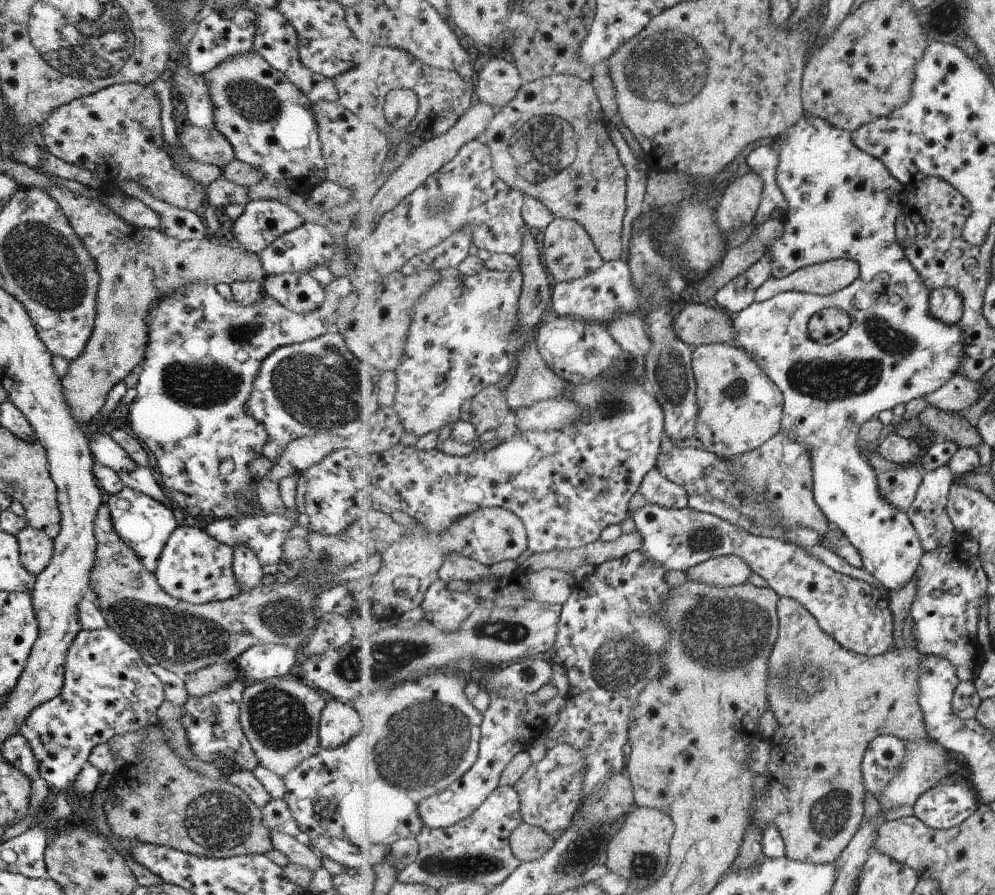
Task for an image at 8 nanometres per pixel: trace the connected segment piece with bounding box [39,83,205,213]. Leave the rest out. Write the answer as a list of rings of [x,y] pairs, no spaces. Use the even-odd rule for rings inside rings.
[[[117,83],[97,92],[73,99],[44,116],[40,135],[44,148],[59,160],[85,169],[101,182],[102,189],[113,182],[135,181],[153,198],[165,204],[194,213],[204,198],[205,188],[187,178],[181,169],[172,163],[161,138],[161,107],[151,85]]]

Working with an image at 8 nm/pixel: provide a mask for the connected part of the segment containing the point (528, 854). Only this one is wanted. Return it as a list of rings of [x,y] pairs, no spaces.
[[[523,822],[511,832],[509,842],[515,858],[526,863],[543,858],[553,848],[556,838],[544,828]]]

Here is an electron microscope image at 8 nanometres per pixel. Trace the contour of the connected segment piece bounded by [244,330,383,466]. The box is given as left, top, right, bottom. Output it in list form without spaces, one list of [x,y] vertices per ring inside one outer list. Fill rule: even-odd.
[[[334,330],[302,343],[283,345],[270,352],[259,365],[244,406],[244,409],[265,429],[267,440],[262,446],[261,455],[273,466],[278,462],[287,444],[296,438],[325,432],[349,440],[349,422],[355,422],[357,416],[363,414],[367,414],[367,417],[373,420],[380,412],[378,396],[382,373],[373,364],[363,366],[355,360],[353,354],[345,348],[342,336]]]

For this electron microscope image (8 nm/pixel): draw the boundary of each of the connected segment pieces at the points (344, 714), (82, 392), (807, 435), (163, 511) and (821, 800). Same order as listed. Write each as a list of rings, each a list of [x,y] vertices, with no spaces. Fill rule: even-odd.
[[[329,701],[319,717],[319,748],[337,748],[347,743],[357,732],[357,714],[350,704]]]
[[[57,185],[47,190],[41,190],[45,191],[59,205],[83,248],[86,248],[89,256],[93,259],[99,277],[96,290],[96,313],[90,337],[81,354],[76,359],[68,361],[66,375],[59,378],[65,404],[68,405],[70,415],[79,426],[89,422],[98,414],[109,390],[121,382],[142,361],[144,346],[147,342],[146,316],[150,308],[161,297],[177,289],[182,289],[189,283],[215,285],[218,282],[224,282],[230,285],[235,281],[261,282],[266,275],[258,256],[235,244],[219,245],[219,243],[215,244],[207,239],[175,240],[155,229],[136,229],[130,226],[96,198],[86,199],[78,194],[73,194],[65,187],[60,186],[59,188]]]
[[[807,113],[801,117],[801,120],[791,128],[788,128],[780,137],[782,149],[780,152],[780,163],[778,166],[777,182],[783,189],[784,195],[787,197],[789,208],[785,214],[784,233],[779,237],[769,248],[769,253],[774,260],[775,274],[781,275],[790,273],[794,270],[799,270],[803,266],[811,266],[819,262],[832,261],[833,259],[845,258],[853,260],[858,264],[858,277],[843,290],[830,295],[816,295],[811,293],[802,293],[797,291],[787,291],[779,293],[769,300],[759,302],[754,301],[751,306],[742,310],[739,314],[734,316],[734,327],[736,328],[736,343],[741,348],[747,350],[751,357],[760,365],[762,369],[771,377],[773,382],[784,392],[784,415],[782,420],[783,432],[790,434],[796,441],[804,444],[809,448],[812,456],[814,466],[814,497],[817,504],[820,504],[821,510],[826,514],[828,520],[834,527],[840,528],[846,537],[851,541],[851,544],[861,553],[864,568],[867,569],[876,579],[879,579],[885,587],[891,590],[901,590],[915,575],[918,574],[918,568],[924,558],[926,550],[922,544],[920,533],[916,529],[916,525],[909,518],[908,513],[904,513],[897,506],[888,501],[883,493],[880,492],[879,473],[871,466],[870,462],[863,456],[858,445],[860,436],[860,428],[863,424],[871,420],[875,415],[878,415],[884,410],[895,408],[897,404],[907,404],[915,398],[927,396],[945,386],[960,370],[961,361],[965,356],[966,340],[965,332],[961,326],[961,322],[955,324],[947,324],[936,316],[933,316],[932,308],[930,307],[931,290],[921,278],[920,272],[911,264],[911,261],[904,253],[904,248],[901,246],[897,236],[895,236],[895,222],[903,210],[903,206],[909,201],[908,186],[904,185],[900,180],[892,175],[892,172],[879,160],[877,157],[863,152],[852,139],[852,132],[845,129],[837,128],[828,120],[816,117],[814,114]],[[838,308],[839,310],[850,314],[853,322],[851,330],[846,332],[839,340],[828,345],[819,344],[809,336],[808,324],[820,310]]]
[[[123,487],[117,494],[109,495],[106,507],[116,535],[136,554],[141,566],[153,573],[165,541],[176,527],[171,508],[127,487]]]
[[[780,597],[778,615],[780,636],[772,652],[768,676],[769,710],[778,722],[774,735],[787,736],[779,740],[783,762],[777,751],[771,749],[768,771],[754,776],[757,796],[752,804],[750,824],[755,824],[761,834],[771,825],[777,825],[786,844],[786,856],[791,860],[818,865],[835,863],[865,818],[862,764],[869,745],[879,735],[895,735],[904,741],[933,740],[924,721],[919,696],[922,661],[927,654],[908,646],[877,656],[850,651],[821,628],[818,618],[804,604],[791,597]]]

